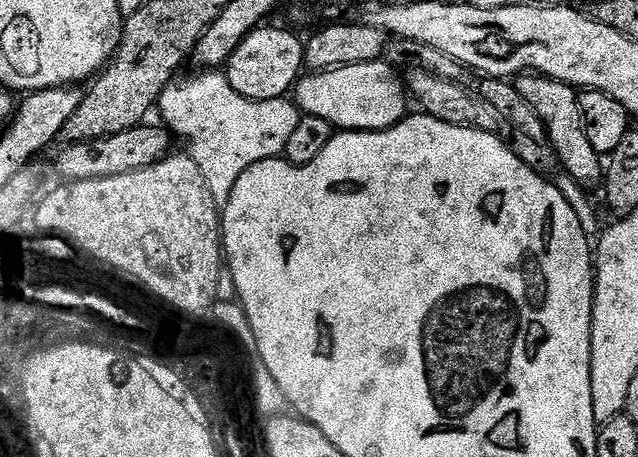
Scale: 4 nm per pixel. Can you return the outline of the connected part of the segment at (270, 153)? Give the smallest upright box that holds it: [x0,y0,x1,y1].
[156,70,300,210]

